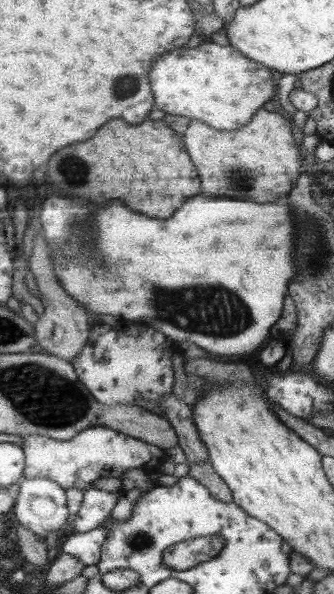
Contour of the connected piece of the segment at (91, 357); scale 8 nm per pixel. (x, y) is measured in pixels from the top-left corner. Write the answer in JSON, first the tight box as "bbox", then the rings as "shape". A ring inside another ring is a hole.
{"bbox":[70,321,178,408],"shape":[[[117,321],[114,326],[92,325],[85,347],[70,363],[98,402],[156,408],[159,398],[172,390],[172,356],[178,351],[176,342],[148,325]]]}

